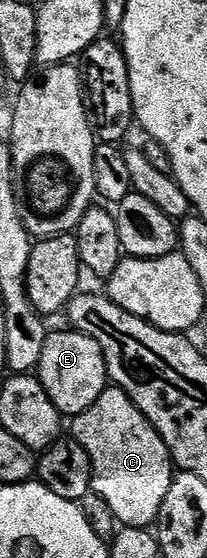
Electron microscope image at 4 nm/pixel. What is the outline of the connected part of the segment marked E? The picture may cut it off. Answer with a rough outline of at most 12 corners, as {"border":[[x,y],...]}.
{"border":[[82,331],[46,334],[36,365],[62,416],[105,392],[99,341]]}

